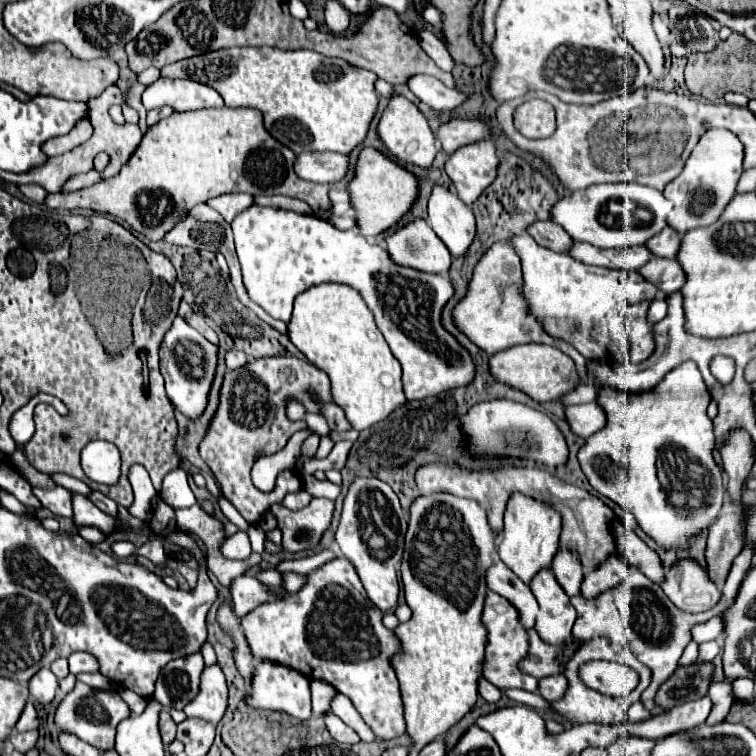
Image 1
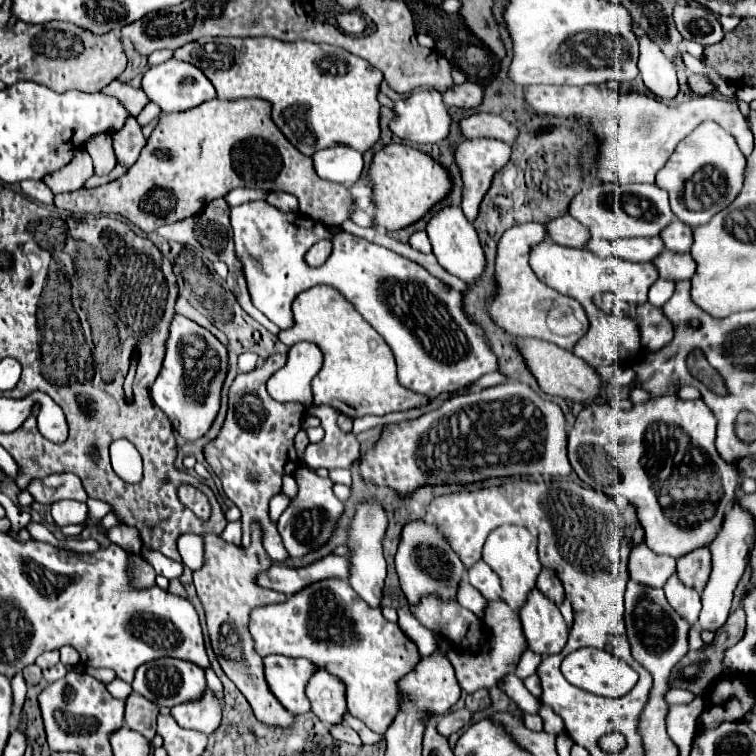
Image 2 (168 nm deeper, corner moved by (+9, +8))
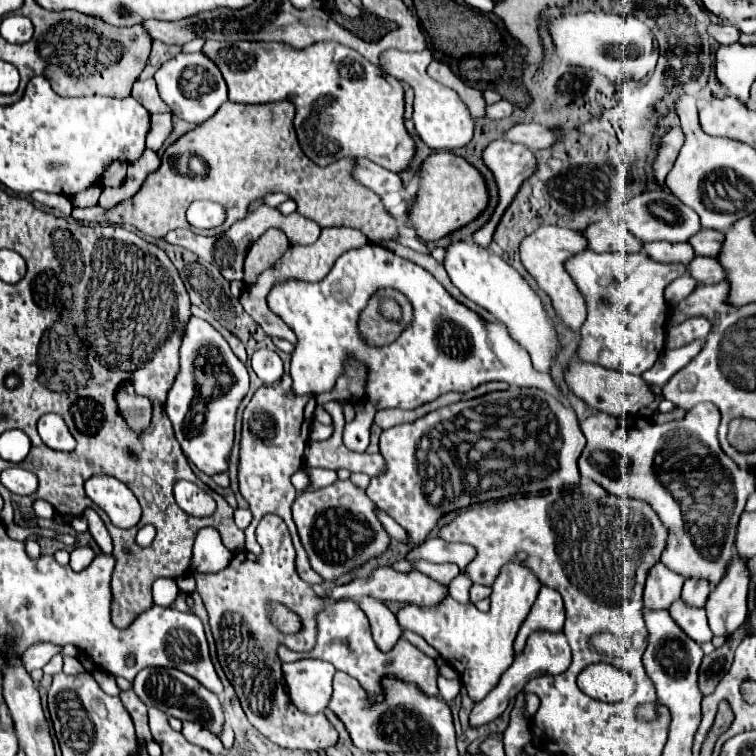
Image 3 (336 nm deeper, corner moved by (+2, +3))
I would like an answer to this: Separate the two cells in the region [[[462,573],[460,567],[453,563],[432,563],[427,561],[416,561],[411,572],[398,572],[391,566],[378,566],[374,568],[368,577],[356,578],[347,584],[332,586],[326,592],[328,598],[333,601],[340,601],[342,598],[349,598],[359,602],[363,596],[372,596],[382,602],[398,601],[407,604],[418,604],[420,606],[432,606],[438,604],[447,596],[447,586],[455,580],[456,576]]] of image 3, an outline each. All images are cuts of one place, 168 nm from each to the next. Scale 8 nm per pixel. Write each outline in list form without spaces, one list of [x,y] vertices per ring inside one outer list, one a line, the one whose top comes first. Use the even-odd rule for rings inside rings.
[[[416,561],[414,569],[421,572],[423,576],[438,584],[448,586],[455,580],[456,576],[462,573],[460,567],[453,563],[432,563],[427,561]]]
[[[378,566],[378,568],[376,567],[372,570],[370,576],[356,578],[356,580],[354,579],[351,582],[340,586],[332,586],[332,588],[326,592],[328,598],[333,601],[349,598],[359,602],[363,596],[369,595],[373,598],[378,598],[378,600],[382,600],[382,602],[398,601],[407,604],[418,604],[420,606],[438,604],[447,596],[447,593],[447,586],[433,582],[433,580],[428,579],[428,576],[423,576],[421,572],[418,572],[418,570],[414,568],[411,572],[403,573],[394,570],[391,566]]]

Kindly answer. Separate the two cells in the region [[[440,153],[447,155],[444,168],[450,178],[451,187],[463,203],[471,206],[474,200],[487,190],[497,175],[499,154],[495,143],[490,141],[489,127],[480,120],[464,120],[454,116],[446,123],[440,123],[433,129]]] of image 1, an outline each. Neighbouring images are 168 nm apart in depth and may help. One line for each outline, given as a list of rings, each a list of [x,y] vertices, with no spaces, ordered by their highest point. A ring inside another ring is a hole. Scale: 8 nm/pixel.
[[[454,116],[433,129],[440,153],[449,156],[459,147],[489,137],[489,127],[480,120],[464,120]]]
[[[490,137],[459,147],[447,156],[444,168],[451,187],[463,203],[471,206],[497,175],[499,154]]]

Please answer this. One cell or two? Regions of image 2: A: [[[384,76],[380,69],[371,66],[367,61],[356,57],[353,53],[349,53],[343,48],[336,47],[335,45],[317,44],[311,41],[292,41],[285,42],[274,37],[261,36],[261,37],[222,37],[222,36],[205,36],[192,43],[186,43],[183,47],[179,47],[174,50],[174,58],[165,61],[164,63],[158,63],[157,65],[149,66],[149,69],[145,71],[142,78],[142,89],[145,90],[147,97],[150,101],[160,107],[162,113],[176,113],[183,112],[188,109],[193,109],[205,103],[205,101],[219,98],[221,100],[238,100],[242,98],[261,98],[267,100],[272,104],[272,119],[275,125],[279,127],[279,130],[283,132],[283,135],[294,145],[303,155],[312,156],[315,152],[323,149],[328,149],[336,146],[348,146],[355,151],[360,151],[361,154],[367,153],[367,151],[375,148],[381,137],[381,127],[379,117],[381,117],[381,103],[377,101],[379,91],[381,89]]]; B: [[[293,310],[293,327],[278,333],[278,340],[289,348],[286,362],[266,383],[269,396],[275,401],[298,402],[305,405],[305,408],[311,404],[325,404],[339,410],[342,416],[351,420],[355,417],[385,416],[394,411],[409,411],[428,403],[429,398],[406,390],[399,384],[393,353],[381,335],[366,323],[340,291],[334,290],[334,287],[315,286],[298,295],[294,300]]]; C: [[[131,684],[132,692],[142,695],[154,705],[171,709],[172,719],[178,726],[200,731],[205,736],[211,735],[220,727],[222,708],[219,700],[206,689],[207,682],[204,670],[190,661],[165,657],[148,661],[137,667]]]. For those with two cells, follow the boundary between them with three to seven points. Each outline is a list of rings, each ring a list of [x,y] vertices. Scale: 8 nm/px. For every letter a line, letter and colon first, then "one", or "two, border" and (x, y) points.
A: two, border (174, 58), (191, 62), (196, 66), (209, 79), (217, 97)
B: two, border (289, 348), (297, 341), (309, 340), (323, 354), (321, 368), (311, 382), (313, 403)
C: two, border (206, 689), (196, 700), (176, 704), (171, 709)

